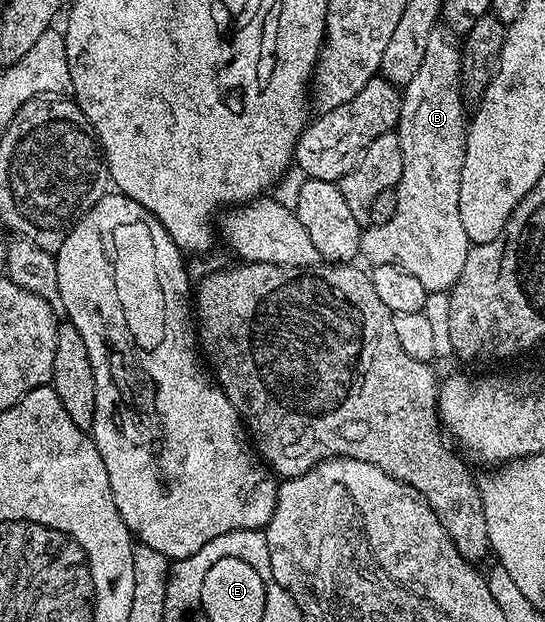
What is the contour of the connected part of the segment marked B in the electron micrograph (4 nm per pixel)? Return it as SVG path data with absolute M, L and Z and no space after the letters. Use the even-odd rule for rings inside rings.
M434 26L431 30L431 38L427 42L427 51L423 54L423 63L420 64L419 70L415 73L415 78L411 78L409 84L404 85L401 94L401 113L399 114L399 122L396 126L396 134L399 138L399 150L403 150L403 174L397 183L397 203L395 214L387 222L382 224L374 224L366 227L361 234L361 251L362 257L366 256L370 260L370 265L390 264L391 266L399 266L411 274L414 278L419 278L419 282L423 282L426 293L431 292L449 292L453 284L459 278L459 274L463 274L463 262L467 262L467 254L470 250L469 239L467 238L467 230L463 230L463 218L459 218L459 182L463 174L463 158L465 157L465 133L467 131L467 109L461 100L461 50L459 40L454 33L450 32L444 26Z

